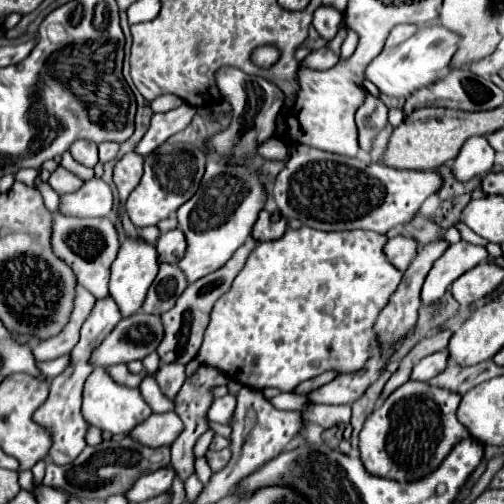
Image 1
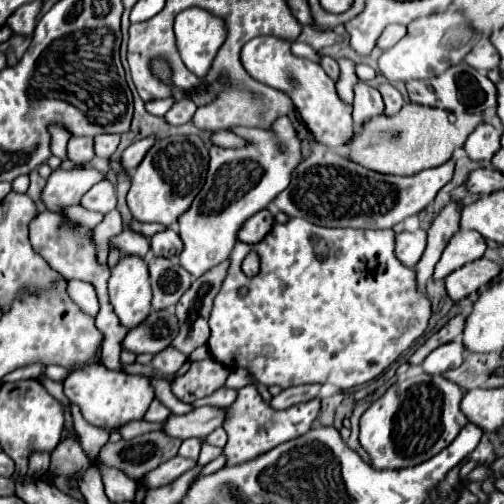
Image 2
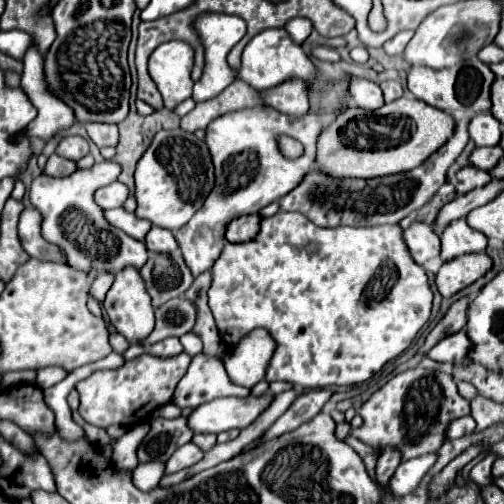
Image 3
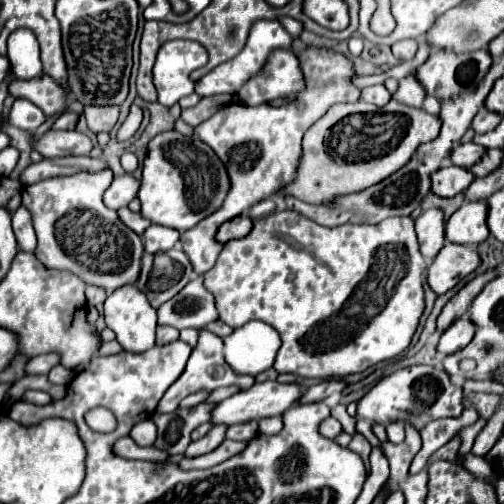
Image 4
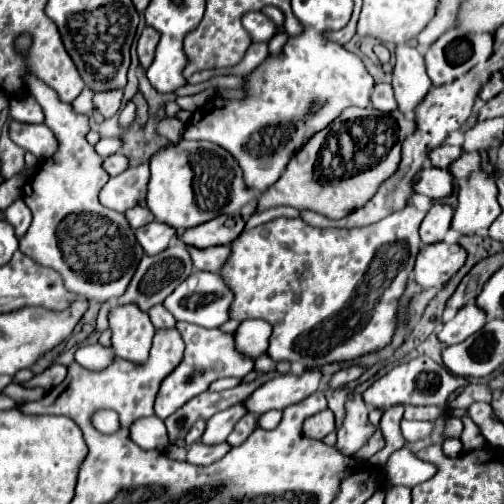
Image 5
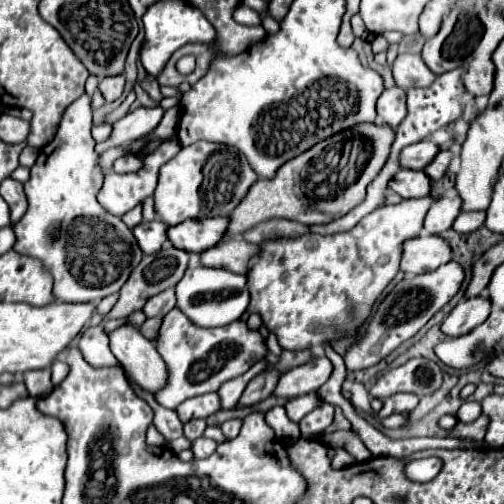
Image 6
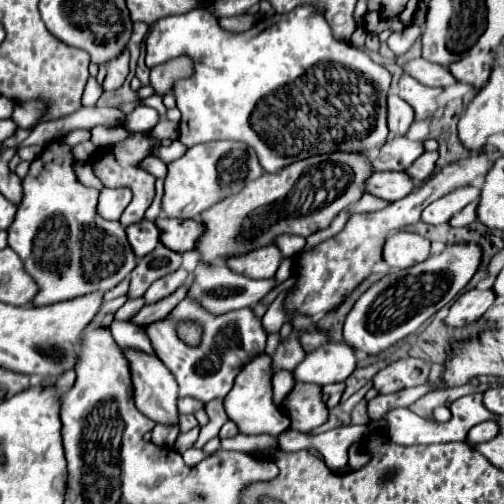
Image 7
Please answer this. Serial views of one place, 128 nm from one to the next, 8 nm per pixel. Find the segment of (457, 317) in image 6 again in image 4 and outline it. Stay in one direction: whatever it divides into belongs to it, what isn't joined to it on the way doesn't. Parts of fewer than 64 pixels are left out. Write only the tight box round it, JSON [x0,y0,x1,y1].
[438,316,474,356]

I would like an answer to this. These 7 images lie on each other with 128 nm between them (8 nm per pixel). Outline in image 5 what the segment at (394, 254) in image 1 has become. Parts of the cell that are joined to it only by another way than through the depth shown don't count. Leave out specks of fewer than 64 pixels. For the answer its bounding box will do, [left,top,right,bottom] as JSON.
[420,204,454,244]

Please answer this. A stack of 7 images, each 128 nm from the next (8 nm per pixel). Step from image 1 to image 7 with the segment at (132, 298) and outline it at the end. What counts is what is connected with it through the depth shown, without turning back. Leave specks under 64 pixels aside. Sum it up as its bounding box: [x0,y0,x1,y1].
[122,348,178,424]

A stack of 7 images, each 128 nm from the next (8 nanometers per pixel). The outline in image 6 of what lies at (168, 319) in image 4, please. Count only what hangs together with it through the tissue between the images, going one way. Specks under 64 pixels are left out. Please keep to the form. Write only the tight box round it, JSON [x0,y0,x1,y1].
[176,268,250,328]

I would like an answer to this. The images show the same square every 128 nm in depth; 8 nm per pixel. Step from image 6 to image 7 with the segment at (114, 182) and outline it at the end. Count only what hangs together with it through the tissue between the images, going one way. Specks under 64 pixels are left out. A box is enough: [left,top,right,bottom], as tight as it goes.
[98,188,132,220]

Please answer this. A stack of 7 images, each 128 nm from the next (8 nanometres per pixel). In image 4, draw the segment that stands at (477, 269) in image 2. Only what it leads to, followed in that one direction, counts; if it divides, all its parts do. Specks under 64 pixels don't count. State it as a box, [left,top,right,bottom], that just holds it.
[428,244,480,294]

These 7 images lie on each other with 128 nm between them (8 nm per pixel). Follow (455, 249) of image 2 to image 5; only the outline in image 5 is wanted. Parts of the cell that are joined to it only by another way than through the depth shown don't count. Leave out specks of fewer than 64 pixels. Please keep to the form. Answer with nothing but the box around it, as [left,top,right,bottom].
[452,164,500,236]

